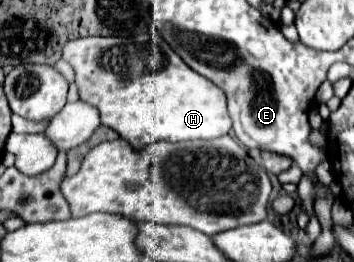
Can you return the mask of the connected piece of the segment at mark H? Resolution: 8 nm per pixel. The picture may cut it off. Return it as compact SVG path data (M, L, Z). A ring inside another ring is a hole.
M139 34L131 38L121 36L95 36L79 38L63 48L63 60L75 70L75 84L83 102L99 108L101 124L113 128L133 148L143 148L159 140L181 142L181 140L213 140L231 130L231 118L227 114L227 96L205 76L191 70L161 36Z

